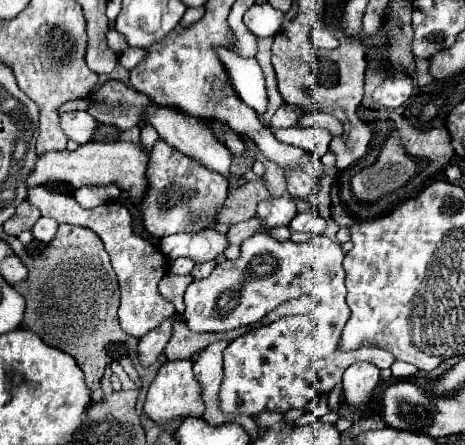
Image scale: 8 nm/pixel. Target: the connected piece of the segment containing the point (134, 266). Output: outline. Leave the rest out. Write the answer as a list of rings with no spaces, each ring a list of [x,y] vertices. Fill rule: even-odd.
[[[35,186],[29,188],[29,194],[25,198],[31,206],[39,208],[41,216],[53,218],[57,224],[73,224],[73,226],[83,226],[93,230],[105,244],[107,254],[111,256],[111,266],[117,274],[119,280],[119,292],[121,292],[121,306],[119,306],[119,324],[123,332],[127,332],[133,338],[141,338],[143,334],[151,332],[157,328],[165,318],[175,314],[175,306],[165,300],[159,292],[159,280],[167,274],[169,270],[169,260],[165,254],[149,240],[143,240],[133,232],[131,224],[131,214],[129,210],[119,204],[119,202],[105,202],[97,208],[81,208],[73,196],[61,194],[57,190],[45,188],[45,186]]]

